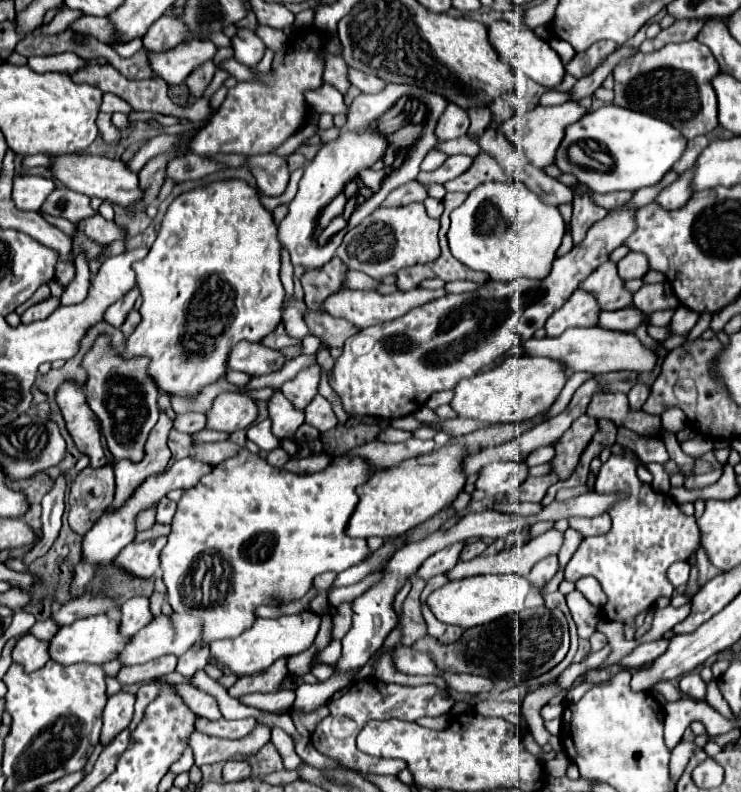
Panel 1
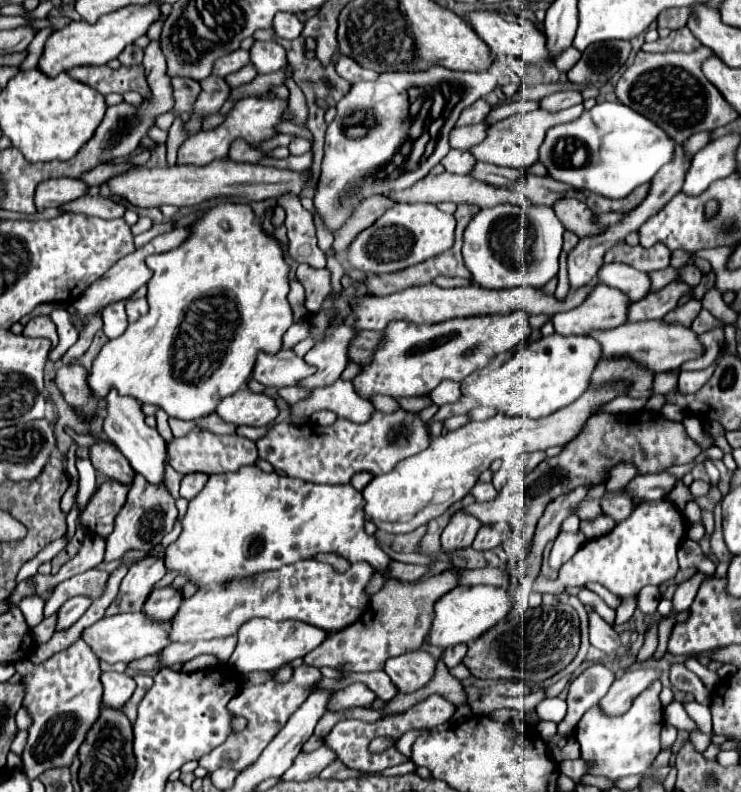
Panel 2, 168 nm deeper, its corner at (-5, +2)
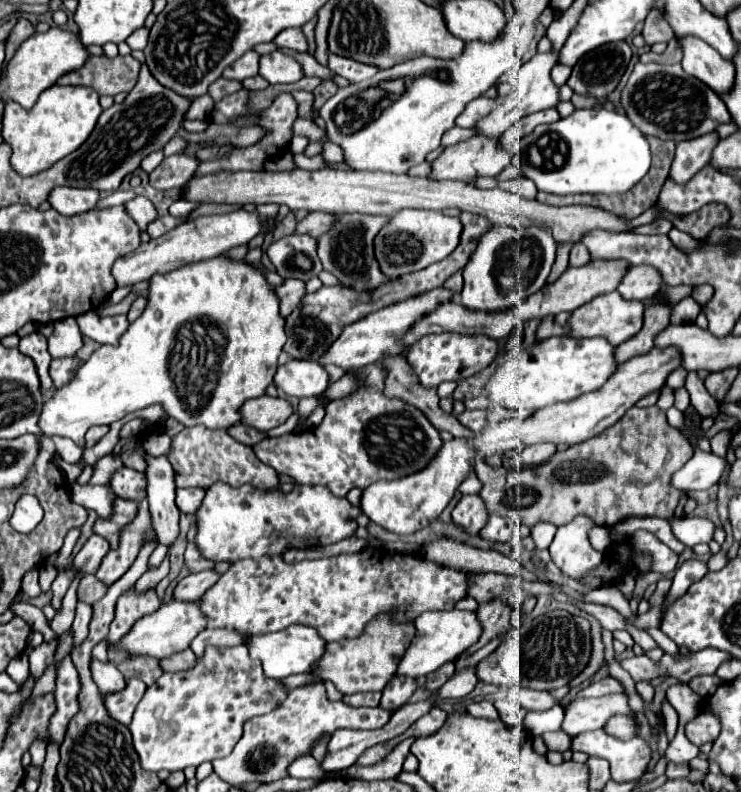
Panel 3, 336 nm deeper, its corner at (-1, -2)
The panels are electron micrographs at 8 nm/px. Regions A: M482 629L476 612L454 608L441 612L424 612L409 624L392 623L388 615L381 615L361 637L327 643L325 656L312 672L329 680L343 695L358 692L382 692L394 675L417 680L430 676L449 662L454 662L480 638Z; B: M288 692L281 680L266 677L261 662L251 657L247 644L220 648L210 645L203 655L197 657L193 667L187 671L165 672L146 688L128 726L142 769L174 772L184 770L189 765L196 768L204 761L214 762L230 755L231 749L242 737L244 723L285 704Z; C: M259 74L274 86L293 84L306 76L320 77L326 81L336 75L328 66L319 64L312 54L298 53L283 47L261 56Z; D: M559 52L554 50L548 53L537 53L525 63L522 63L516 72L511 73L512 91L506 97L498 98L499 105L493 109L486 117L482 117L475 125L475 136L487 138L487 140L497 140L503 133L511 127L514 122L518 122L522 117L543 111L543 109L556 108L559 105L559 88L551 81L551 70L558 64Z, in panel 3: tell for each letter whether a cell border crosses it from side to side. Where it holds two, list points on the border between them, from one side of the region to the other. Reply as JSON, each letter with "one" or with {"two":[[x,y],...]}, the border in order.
{"A":{"two":[[413,622],[413,637],[398,661],[397,673]]},"B":"one","C":{"two":[[278,51],[281,50],[290,54],[301,65],[305,76]]},"D":"one"}

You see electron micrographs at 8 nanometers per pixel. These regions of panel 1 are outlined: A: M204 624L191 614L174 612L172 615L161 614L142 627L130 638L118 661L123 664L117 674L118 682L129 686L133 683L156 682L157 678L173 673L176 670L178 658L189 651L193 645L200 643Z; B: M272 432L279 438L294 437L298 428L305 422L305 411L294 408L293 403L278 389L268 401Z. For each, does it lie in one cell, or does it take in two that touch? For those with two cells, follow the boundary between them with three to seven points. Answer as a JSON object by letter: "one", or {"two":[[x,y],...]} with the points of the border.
{"A":{"two":[[178,657],[172,654],[164,654],[146,662],[124,667]]},"B":"one"}

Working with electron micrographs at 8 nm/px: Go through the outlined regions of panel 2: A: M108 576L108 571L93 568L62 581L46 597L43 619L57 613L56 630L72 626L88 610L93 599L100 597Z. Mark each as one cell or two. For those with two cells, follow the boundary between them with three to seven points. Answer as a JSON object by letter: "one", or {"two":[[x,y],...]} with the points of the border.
{"A":{"two":[[92,600],[89,596],[81,594],[70,596],[59,607],[57,612]]}}

